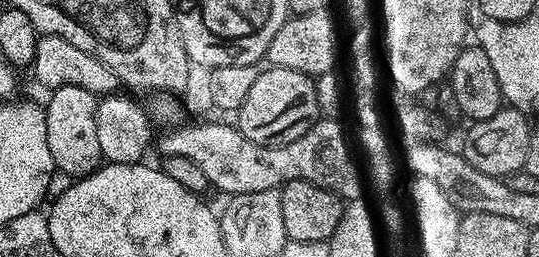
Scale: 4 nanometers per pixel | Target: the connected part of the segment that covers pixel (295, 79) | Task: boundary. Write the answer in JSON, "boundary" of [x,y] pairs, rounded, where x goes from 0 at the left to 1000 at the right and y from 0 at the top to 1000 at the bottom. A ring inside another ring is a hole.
{"boundary":[[[505,257],[479,276],[473,319],[466,319],[466,342],[458,350],[458,374],[451,381],[445,420],[436,440],[436,490],[466,553],[475,560],[519,560],[531,545],[544,545],[558,525],[562,502],[575,479],[573,447],[584,436],[588,362],[584,327],[571,296],[564,296],[555,272],[525,272]]]}

